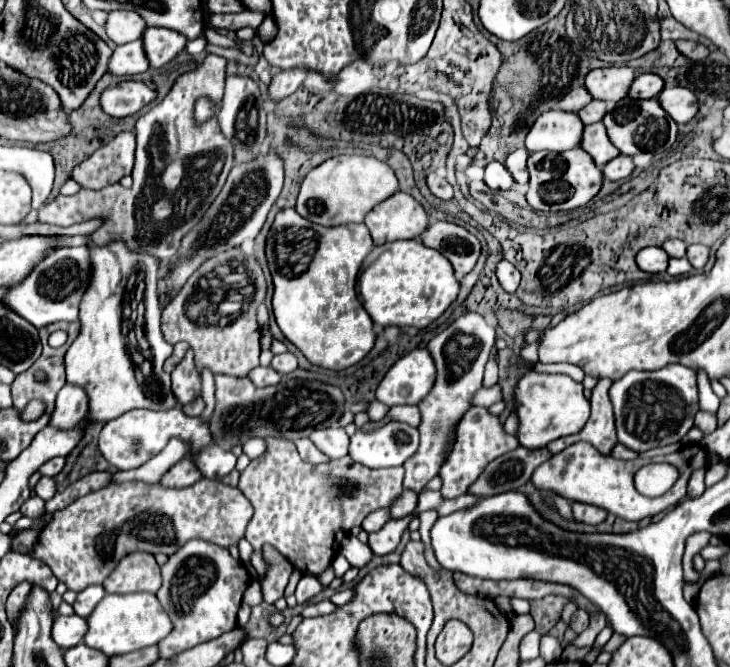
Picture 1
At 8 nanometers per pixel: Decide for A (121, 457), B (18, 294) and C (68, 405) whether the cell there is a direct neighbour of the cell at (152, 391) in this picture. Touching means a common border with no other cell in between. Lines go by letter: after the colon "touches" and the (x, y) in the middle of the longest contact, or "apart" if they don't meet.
A: touches (141, 408)
B: touches (89, 281)
C: touches (83, 390)

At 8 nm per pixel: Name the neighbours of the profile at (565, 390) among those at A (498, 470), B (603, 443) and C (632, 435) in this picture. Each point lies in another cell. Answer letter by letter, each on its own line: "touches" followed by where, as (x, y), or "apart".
A: touches (532, 449)
B: touches (577, 431)
C: apart

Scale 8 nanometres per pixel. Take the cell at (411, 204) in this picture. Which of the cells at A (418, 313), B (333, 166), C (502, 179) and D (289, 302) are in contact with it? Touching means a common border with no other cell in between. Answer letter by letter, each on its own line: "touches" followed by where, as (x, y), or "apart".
A: touches (396, 240)
B: touches (378, 203)
C: apart
D: touches (369, 232)

